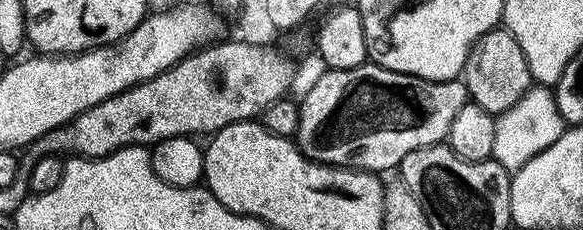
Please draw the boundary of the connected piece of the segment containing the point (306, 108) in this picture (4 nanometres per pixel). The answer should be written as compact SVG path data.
M367 64L347 70L327 69L310 86L310 91L300 98L298 111L300 124L296 145L313 162L329 166L353 166L355 170L383 172L401 167L408 152L425 146L436 146L447 141L456 112L468 101L466 87L461 81L433 82L404 72L392 72L383 66Z

